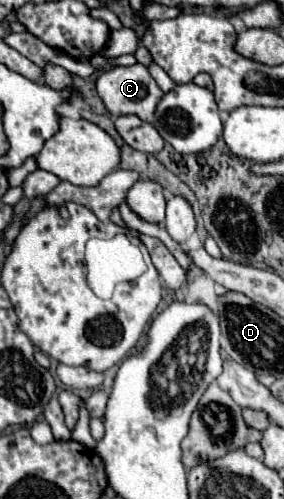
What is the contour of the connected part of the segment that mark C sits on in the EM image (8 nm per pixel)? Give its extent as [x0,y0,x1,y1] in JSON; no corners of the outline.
[97,63,163,123]

